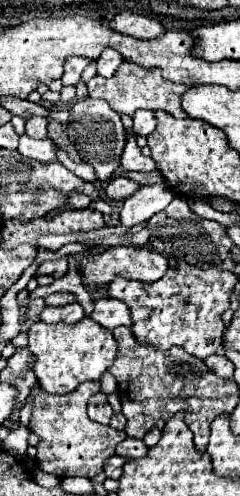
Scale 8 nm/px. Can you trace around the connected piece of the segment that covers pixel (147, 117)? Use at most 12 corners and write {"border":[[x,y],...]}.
{"border":[[154,111],[134,113],[134,133],[148,137],[156,129]]}

